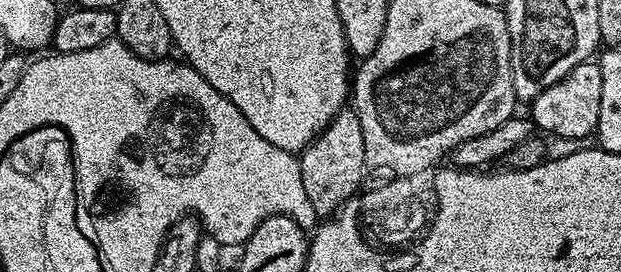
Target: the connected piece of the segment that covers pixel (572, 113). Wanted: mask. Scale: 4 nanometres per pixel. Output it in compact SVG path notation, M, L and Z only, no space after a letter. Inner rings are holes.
M591 59L572 67L560 83L552 83L540 95L536 95L529 106L529 116L533 124L542 128L543 134L567 136L579 138L589 133L594 133L598 128L600 119L600 95L604 92L604 79L600 75L600 67L597 60Z

